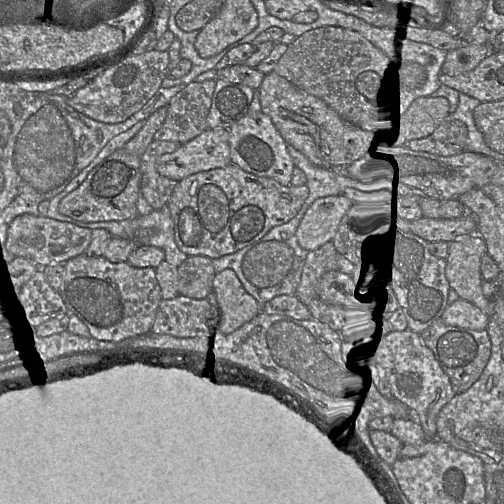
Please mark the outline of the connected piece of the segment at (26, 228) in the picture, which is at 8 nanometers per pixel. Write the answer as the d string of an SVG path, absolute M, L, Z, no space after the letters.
M23 214L11 224L12 250L17 258L31 258L38 265L66 263L77 255L85 255L92 238L92 229L45 216Z

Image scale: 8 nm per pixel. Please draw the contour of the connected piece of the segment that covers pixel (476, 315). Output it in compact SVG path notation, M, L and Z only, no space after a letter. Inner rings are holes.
M458 299L449 304L440 318L447 325L477 331L485 330L489 323L489 316L487 314L463 299Z

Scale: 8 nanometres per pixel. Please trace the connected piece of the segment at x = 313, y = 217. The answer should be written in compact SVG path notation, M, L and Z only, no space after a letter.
M343 194L316 199L297 228L299 245L307 251L312 251L333 241L342 218L353 205Z

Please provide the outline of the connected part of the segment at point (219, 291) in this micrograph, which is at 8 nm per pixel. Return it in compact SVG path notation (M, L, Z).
M229 269L216 273L212 295L219 311L223 334L235 333L263 310L263 306L245 290L234 271Z

